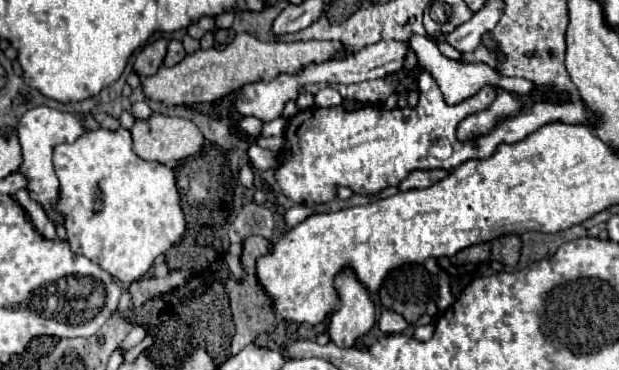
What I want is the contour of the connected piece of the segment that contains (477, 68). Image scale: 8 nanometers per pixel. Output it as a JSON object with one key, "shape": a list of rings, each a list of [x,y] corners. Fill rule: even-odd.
{"shape":[[[415,36],[415,38],[411,38],[409,42],[411,42],[413,52],[415,52],[417,58],[419,58],[419,66],[425,68],[425,70],[429,70],[429,72],[433,74],[433,78],[437,80],[437,84],[439,84],[439,88],[441,88],[447,104],[457,104],[457,102],[473,96],[473,94],[477,94],[477,90],[479,90],[481,86],[485,86],[485,84],[495,84],[495,86],[501,86],[501,88],[505,88],[505,90],[513,90],[513,92],[519,92],[519,94],[527,94],[531,88],[535,88],[535,84],[527,82],[525,78],[507,78],[507,76],[499,74],[497,70],[493,70],[491,66],[487,66],[487,64],[483,64],[483,62],[459,64],[459,62],[455,62],[455,60],[449,60],[449,58],[445,58],[445,56],[439,52],[435,40],[431,40],[429,36],[425,36],[425,38],[423,38],[423,36]]]}

